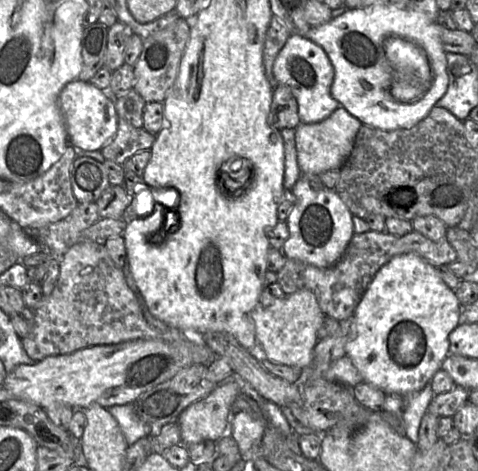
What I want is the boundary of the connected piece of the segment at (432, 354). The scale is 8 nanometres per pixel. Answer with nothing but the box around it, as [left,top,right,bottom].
[345,253,462,394]

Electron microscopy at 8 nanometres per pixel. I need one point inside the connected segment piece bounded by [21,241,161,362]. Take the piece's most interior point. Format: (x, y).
(92, 304)

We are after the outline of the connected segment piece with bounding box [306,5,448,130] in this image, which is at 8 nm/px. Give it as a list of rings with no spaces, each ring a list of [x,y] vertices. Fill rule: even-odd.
[[[391,5],[348,9],[326,24],[311,27],[306,38],[321,46],[333,65],[332,97],[364,125],[382,130],[412,128],[429,114],[447,91],[447,60],[440,39],[439,24],[423,12]],[[391,37],[417,44],[429,62],[431,81],[415,101],[400,101],[392,94],[394,81],[413,79],[414,75],[405,74],[404,77],[395,79],[384,51],[384,42]]]

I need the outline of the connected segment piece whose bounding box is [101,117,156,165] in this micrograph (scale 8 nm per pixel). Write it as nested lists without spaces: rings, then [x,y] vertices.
[[[118,117],[118,130],[103,148],[107,160],[123,165],[127,159],[143,150],[151,150],[156,135],[144,128],[133,127],[124,117]]]

